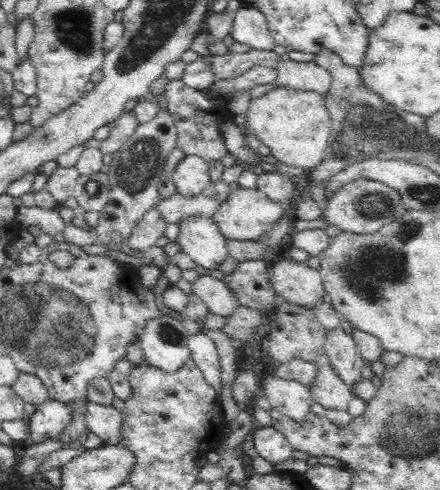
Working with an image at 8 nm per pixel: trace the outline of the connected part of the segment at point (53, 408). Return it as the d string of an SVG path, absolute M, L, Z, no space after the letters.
M50 399L30 409L27 415L30 439L36 444L46 439L57 439L71 422L71 402L69 404Z

